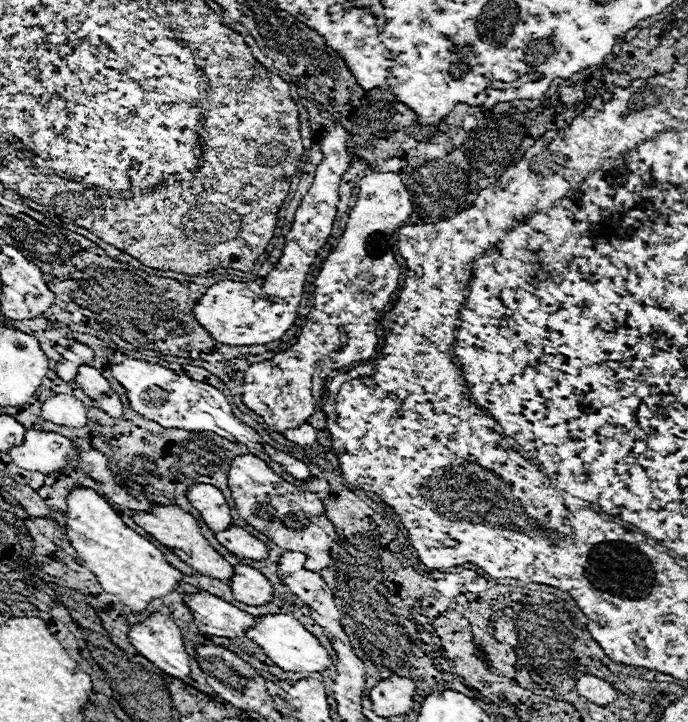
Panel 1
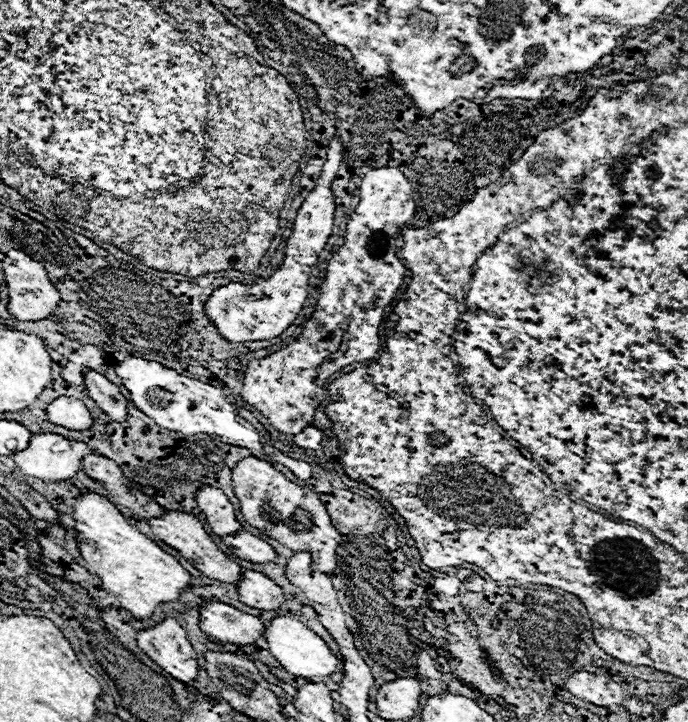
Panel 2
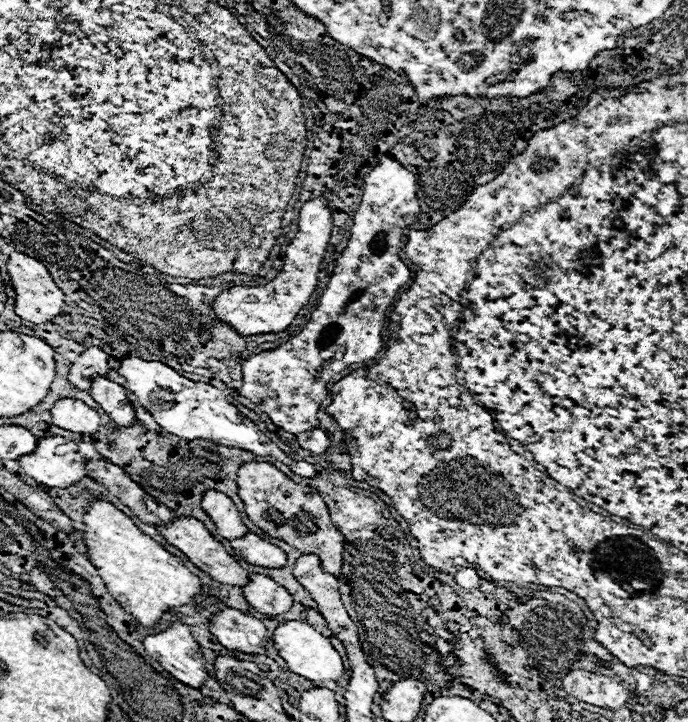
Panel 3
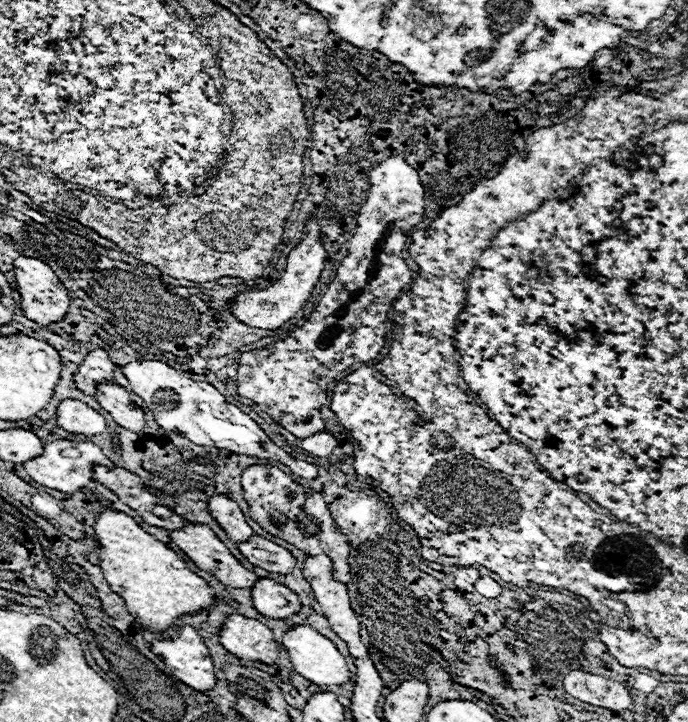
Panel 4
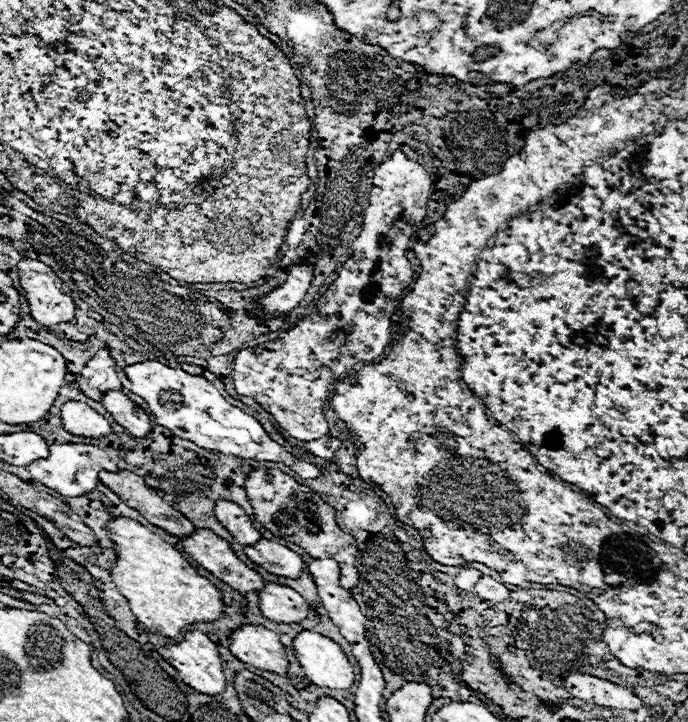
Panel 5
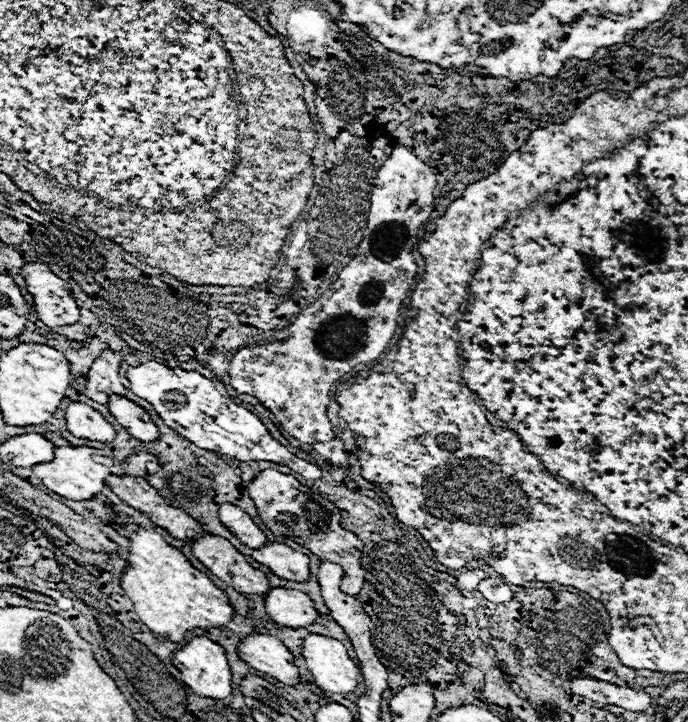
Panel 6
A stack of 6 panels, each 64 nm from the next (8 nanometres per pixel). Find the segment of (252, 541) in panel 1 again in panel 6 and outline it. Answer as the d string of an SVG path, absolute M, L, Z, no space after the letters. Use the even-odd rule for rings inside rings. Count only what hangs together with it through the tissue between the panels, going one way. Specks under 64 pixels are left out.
M270 542L264 548L252 552L254 560L268 566L276 576L284 580L304 582L310 578L310 560L306 554L292 550L286 544Z

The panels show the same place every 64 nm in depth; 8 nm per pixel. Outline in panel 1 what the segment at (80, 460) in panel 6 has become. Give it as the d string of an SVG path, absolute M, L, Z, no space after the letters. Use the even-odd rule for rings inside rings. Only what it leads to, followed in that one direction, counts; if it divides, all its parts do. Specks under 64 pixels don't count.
M26 430L24 444L12 448L8 454L28 472L64 472L74 450L74 442L56 432Z

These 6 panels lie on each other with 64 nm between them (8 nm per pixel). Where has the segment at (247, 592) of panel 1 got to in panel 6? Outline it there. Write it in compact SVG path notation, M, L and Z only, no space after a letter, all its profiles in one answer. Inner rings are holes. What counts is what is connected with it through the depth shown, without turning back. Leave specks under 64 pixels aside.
M272 588L266 594L266 612L276 624L288 624L288 628L306 628L318 620L314 600L304 592L288 588Z

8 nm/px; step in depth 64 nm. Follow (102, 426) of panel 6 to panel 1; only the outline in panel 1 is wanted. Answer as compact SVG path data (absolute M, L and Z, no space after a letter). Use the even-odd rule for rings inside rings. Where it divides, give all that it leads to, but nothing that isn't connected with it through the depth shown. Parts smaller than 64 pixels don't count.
M56 394L42 404L42 416L46 422L54 422L58 426L82 428L88 422L84 404L68 394Z

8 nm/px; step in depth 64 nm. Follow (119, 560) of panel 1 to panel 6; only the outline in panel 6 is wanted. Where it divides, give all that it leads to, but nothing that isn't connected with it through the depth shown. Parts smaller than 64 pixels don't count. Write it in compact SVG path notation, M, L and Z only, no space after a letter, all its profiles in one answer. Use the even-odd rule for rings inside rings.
M136 524L126 526L130 536L130 558L128 568L122 574L122 588L134 602L140 620L158 636L180 644L186 634L196 628L222 628L232 622L234 610L228 594L220 590L204 572L196 570L184 554L164 542L164 538L152 530L138 528Z

